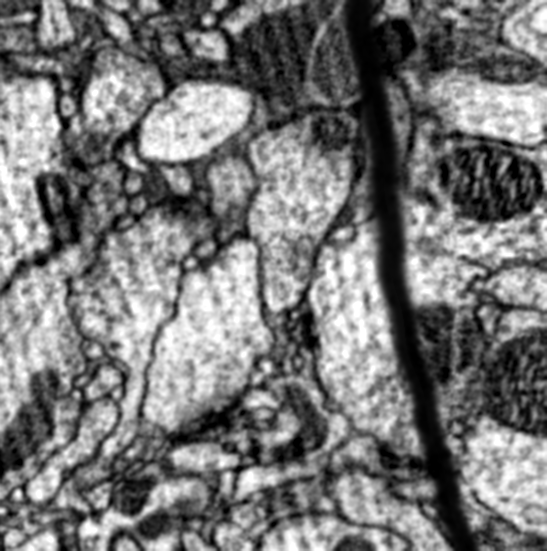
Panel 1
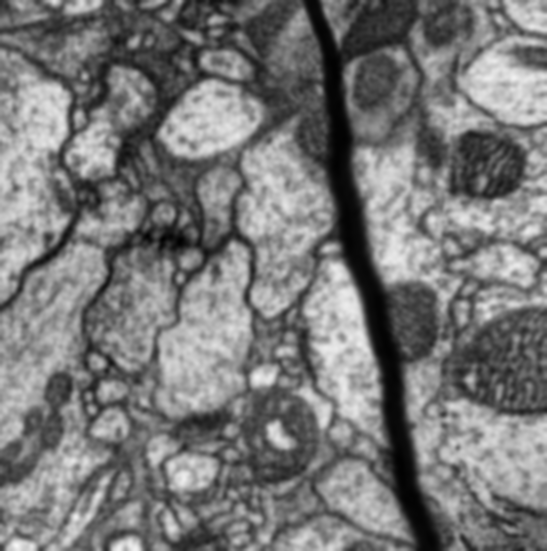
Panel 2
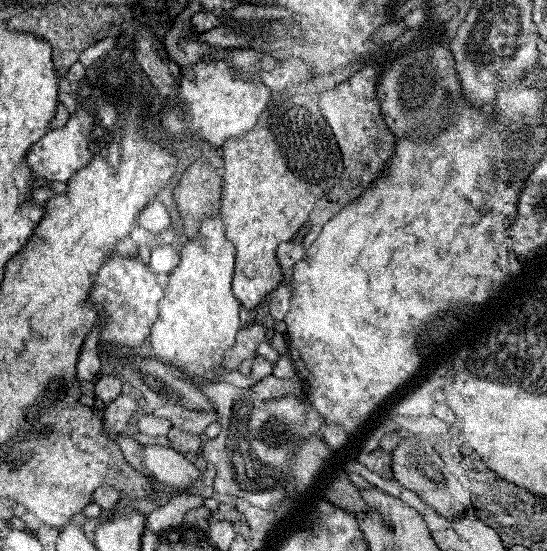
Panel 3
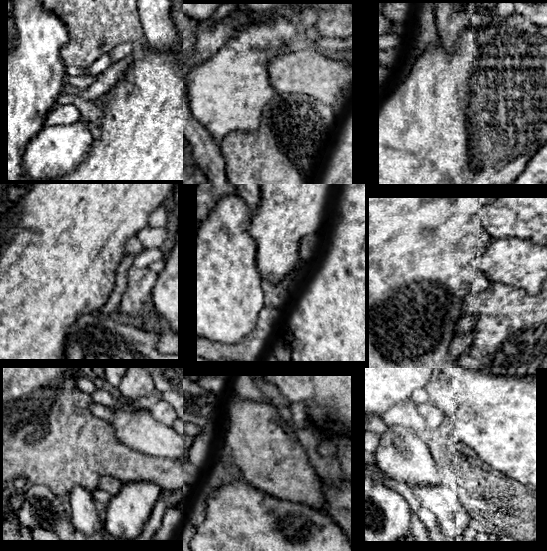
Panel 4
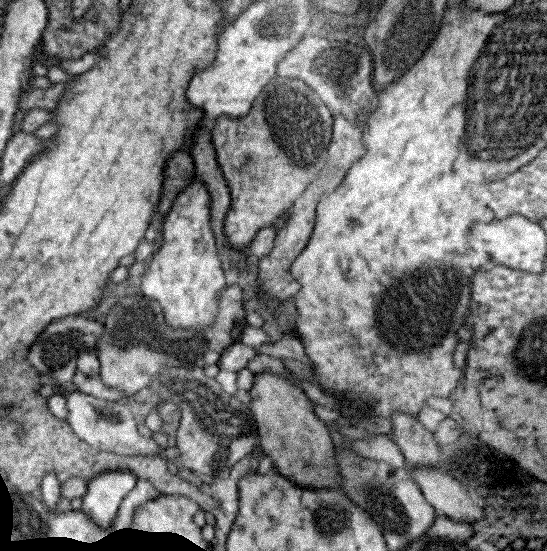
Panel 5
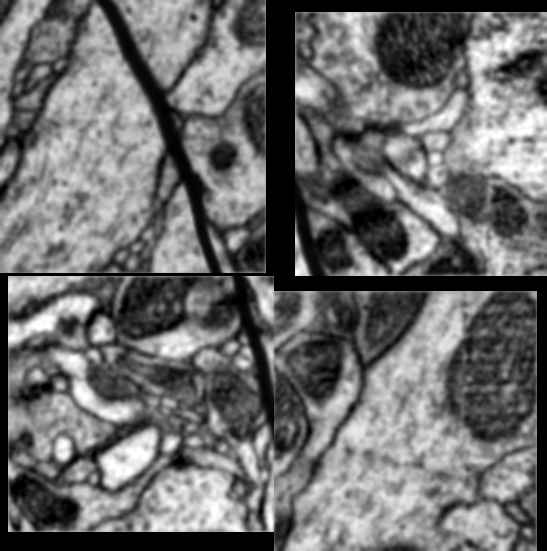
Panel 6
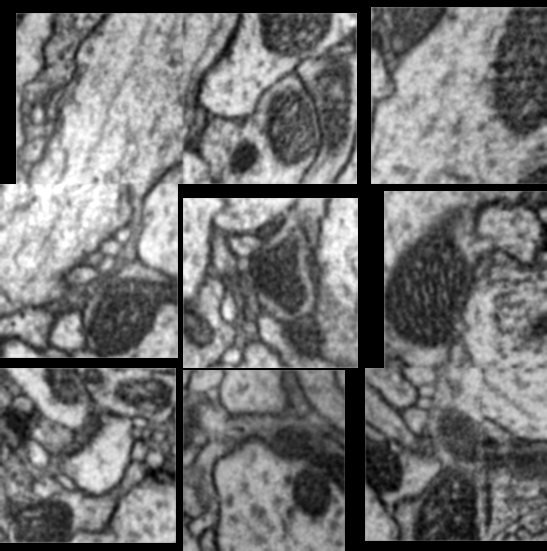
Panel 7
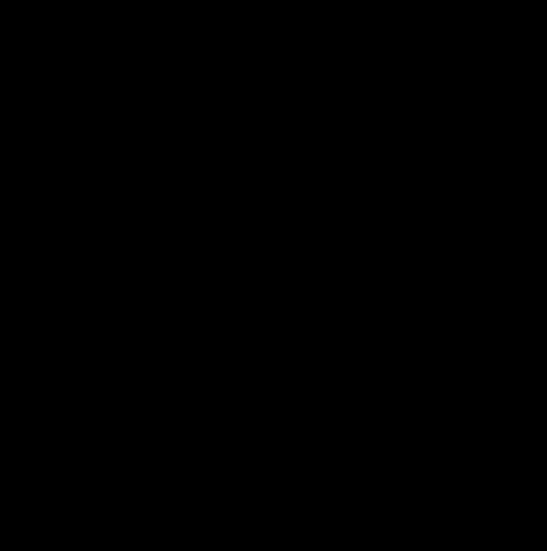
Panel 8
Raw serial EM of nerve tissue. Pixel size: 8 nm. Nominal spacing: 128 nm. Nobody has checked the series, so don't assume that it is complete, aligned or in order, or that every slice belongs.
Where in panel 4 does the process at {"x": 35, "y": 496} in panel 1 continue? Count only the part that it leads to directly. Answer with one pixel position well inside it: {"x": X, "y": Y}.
{"x": 138, "y": 383}

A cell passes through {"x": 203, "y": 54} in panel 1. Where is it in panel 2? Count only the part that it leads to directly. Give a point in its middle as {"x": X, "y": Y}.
{"x": 230, "y": 63}

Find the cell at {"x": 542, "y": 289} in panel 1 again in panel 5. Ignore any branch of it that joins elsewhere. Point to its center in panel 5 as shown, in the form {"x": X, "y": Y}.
{"x": 519, "y": 245}

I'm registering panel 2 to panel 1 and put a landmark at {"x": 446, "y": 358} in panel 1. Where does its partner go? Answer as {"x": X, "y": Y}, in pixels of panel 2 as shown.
{"x": 431, "y": 346}

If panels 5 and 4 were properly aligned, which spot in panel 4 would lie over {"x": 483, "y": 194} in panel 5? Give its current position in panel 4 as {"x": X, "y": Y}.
{"x": 480, "y": 206}

